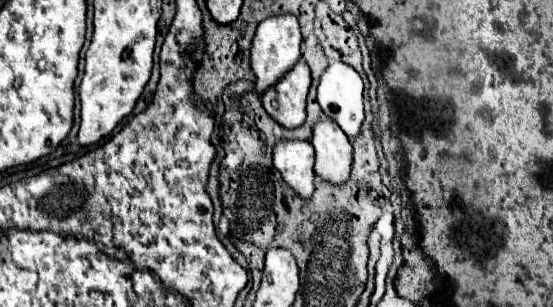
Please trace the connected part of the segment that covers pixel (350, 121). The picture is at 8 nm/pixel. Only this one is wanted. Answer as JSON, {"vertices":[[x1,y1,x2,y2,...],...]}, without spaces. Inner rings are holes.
{"vertices":[[330,63,318,85,318,103,326,117,350,137,360,135,364,123,364,83,354,67,346,63]]}

